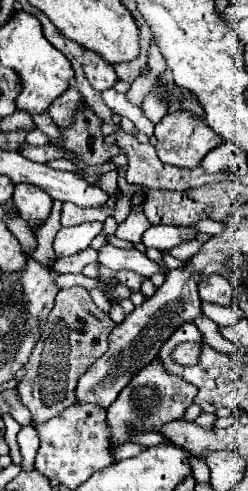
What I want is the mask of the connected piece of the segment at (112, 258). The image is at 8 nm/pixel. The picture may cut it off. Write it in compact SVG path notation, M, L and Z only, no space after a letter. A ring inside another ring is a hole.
M104 244L98 250L98 262L110 270L134 270L146 278L150 278L156 272L162 272L160 266L156 266L152 260L146 258L146 254L138 252L136 248L116 248L112 244Z

